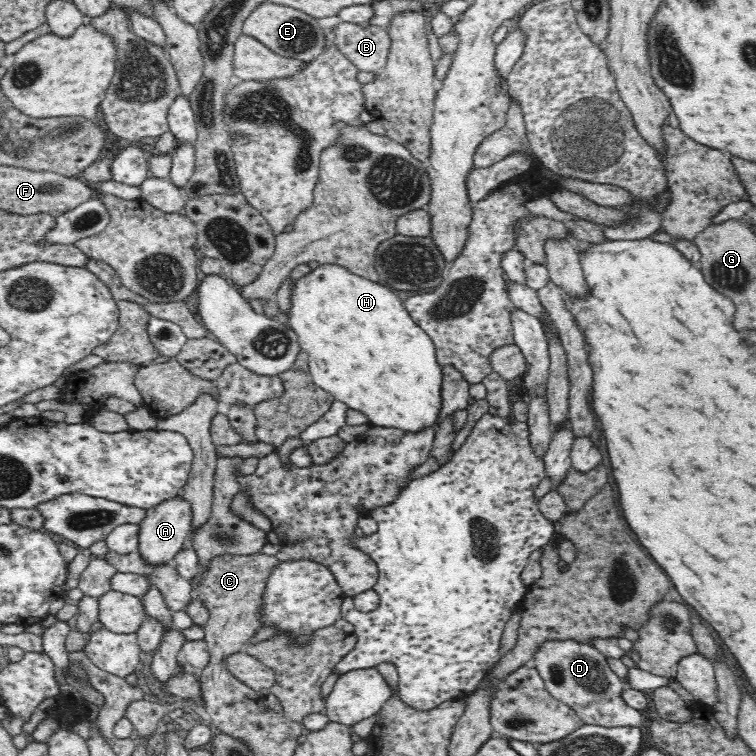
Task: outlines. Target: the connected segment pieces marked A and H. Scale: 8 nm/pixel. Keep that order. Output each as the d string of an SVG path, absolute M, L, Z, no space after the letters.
M178 494L172 499L146 509L146 516L139 522L139 551L147 564L166 564L172 562L178 550L187 544L192 528L192 509L190 502Z
M319 264L319 266L311 269L304 276L292 280L290 310L286 310L283 318L285 323L298 335L301 351L308 356L309 370L315 385L334 397L336 401L345 402L350 409L362 412L370 419L370 425L391 427L410 433L419 432L433 426L438 421L440 406L442 406L441 387L443 374L437 362L434 343L428 337L428 334L412 321L408 311L404 308L403 302L400 302L400 298L386 284L358 276L339 264Z

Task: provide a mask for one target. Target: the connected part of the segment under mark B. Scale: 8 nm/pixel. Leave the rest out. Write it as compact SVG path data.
M342 22L336 27L334 47L358 69L358 72L369 72L377 74L387 63L388 50L390 48L390 37L385 27L360 26L356 23Z

